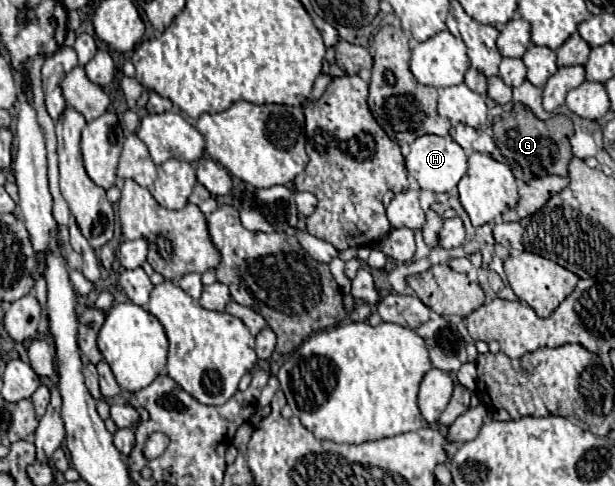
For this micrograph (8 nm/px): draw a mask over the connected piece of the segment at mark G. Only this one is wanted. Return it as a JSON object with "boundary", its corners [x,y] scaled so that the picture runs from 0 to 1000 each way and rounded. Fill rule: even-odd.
{"boundary":[[[834,214],[834,226],[815,243],[815,251],[802,255],[802,284],[831,342],[834,358],[844,370],[867,370],[870,362],[909,358],[922,362],[928,317],[925,284],[932,276],[932,251],[922,239],[899,239],[889,251],[876,247],[857,218]]]}

